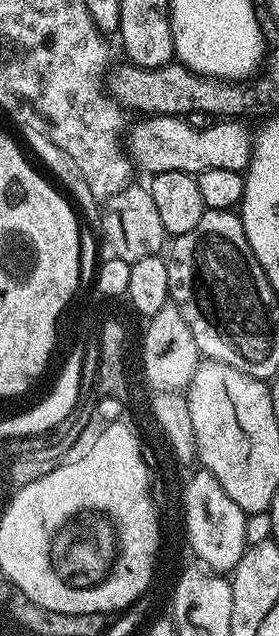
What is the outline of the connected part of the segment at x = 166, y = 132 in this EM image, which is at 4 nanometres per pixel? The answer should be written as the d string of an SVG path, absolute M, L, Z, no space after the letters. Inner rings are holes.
M152 115L145 121L147 122L134 133L135 150L133 149L133 152L146 175L164 171L184 171L197 175L212 167L242 173L250 168L255 138L242 126L241 120L218 119L202 129L192 127L189 120L182 117ZM136 152L138 152L138 157Z

